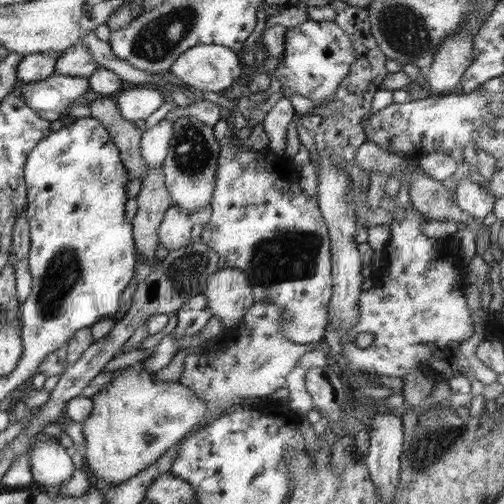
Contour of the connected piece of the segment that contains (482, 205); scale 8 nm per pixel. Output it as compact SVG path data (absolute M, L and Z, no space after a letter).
M461 177L455 190L455 203L473 219L481 222L490 212L493 212L495 199L475 180Z

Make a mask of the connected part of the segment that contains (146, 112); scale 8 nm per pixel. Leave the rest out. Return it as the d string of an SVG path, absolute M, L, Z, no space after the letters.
M135 86L122 91L116 102L120 116L128 122L135 123L137 120L146 120L150 114L154 114L166 102L166 93L157 87Z

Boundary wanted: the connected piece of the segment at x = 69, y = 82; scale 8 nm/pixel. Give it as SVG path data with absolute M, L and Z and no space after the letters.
M53 75L46 80L25 83L19 94L34 112L52 122L64 116L66 109L85 94L89 86L88 78Z

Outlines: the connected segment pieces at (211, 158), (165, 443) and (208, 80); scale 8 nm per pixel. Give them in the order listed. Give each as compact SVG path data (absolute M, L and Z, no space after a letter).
M193 116L176 119L173 129L174 134L162 168L165 183L171 196L171 204L193 214L203 210L205 206L211 206L220 146L213 135L213 128Z
M141 363L138 366L130 366L130 371L123 371L114 381L107 383L104 389L91 397L92 413L82 426L86 441L86 462L95 485L118 484L136 477L139 472L159 460L179 440L185 438L206 417L208 404L202 397L194 394L191 388L175 381L155 382L155 374L156 372L146 371Z
M199 44L183 52L173 63L170 73L180 79L184 86L198 94L204 91L224 92L243 75L243 64L238 52L219 44Z

